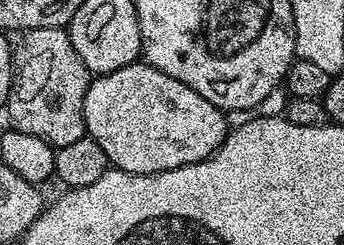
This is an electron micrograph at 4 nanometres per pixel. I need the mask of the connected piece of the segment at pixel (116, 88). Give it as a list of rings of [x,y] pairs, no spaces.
[[[145,60],[117,68],[117,72],[92,77],[85,92],[83,115],[87,125],[86,137],[97,140],[101,152],[105,152],[108,163],[114,169],[130,174],[156,174],[197,164],[210,158],[211,153],[227,139],[229,133],[228,115],[224,111],[209,104],[205,96],[197,96],[197,92],[193,92],[189,84],[181,84],[181,80],[165,76],[165,72],[153,68]]]

